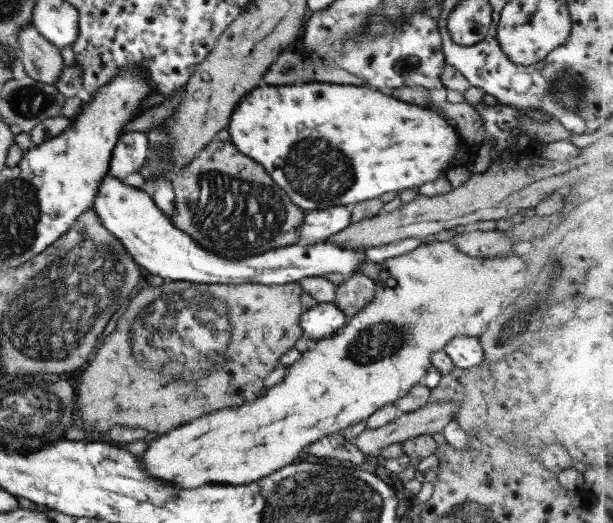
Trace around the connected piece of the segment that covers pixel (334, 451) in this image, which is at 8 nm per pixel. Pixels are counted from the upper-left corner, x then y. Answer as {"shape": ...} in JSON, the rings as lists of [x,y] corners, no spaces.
{"shape":[[[341,432],[320,437],[309,446],[309,453],[319,458],[337,458],[350,466],[367,463],[367,456],[354,444],[354,441],[345,439]]]}

